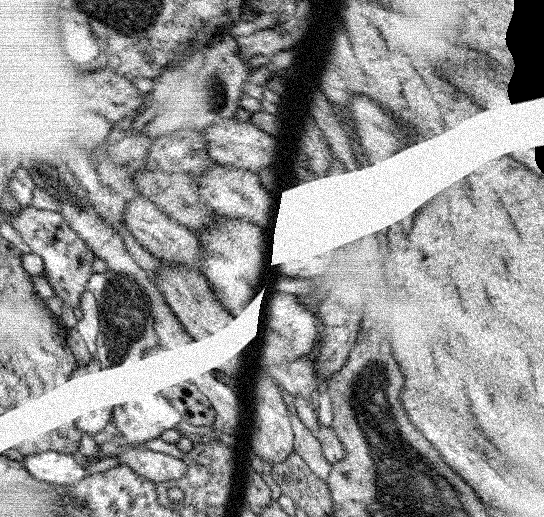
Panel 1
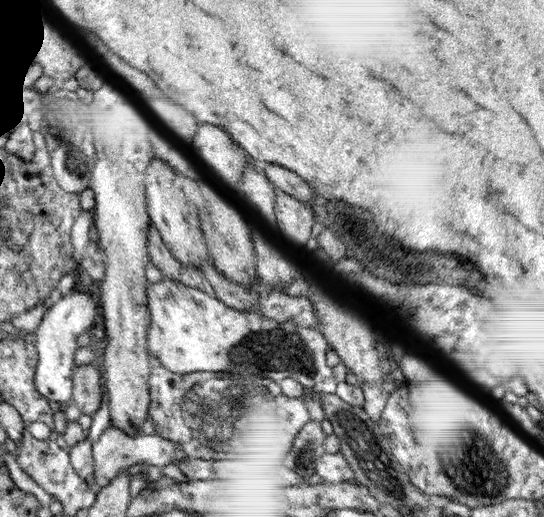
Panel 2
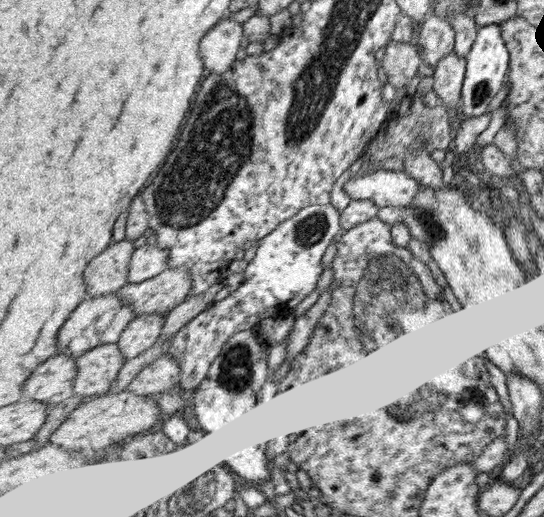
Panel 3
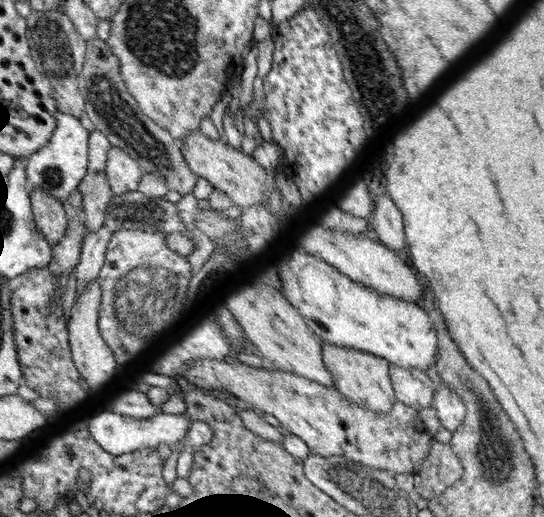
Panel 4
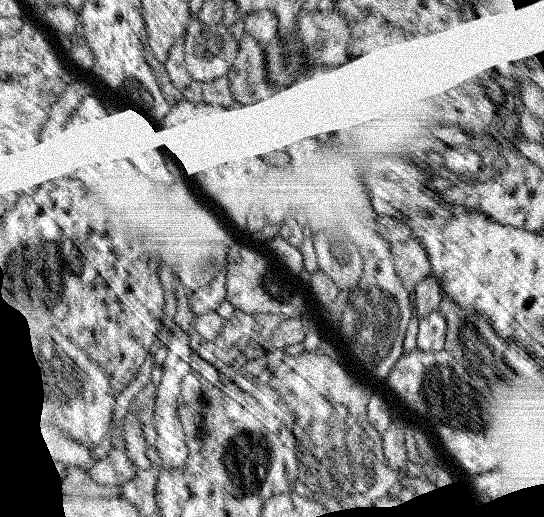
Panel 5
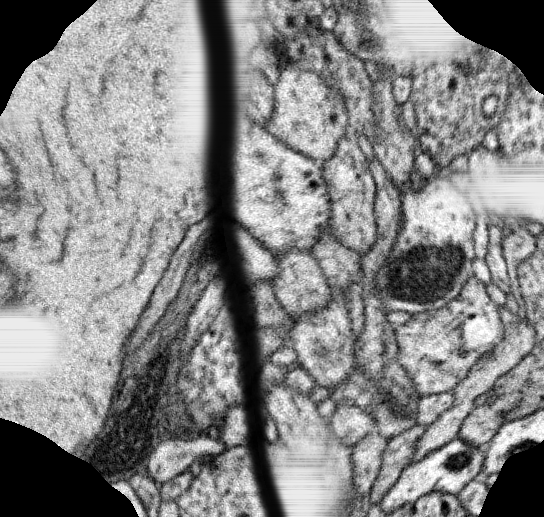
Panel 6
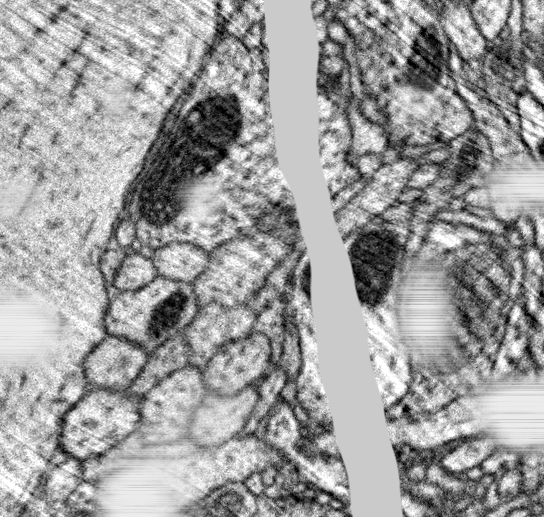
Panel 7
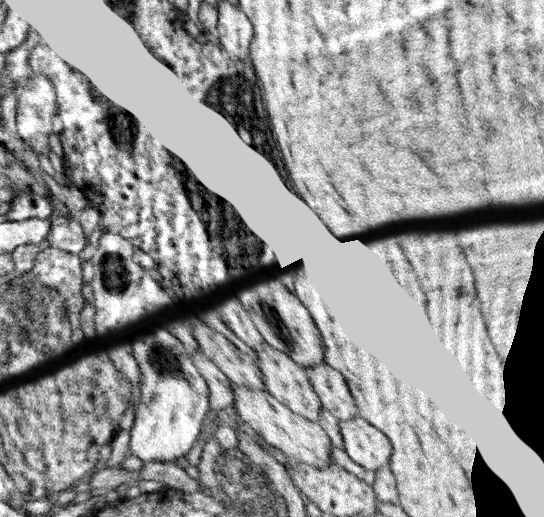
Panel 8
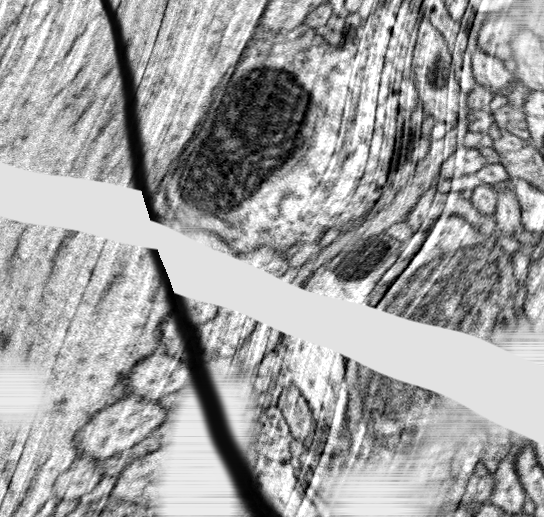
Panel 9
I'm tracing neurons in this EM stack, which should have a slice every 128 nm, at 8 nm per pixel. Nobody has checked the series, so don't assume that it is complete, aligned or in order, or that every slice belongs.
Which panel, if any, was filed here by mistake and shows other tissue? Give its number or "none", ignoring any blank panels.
5

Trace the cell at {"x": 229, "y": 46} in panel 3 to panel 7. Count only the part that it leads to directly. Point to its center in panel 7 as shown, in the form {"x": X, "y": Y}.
{"x": 257, "y": 3}

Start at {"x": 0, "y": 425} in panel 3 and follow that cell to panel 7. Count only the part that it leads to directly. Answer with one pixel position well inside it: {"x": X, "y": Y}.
{"x": 104, "y": 417}

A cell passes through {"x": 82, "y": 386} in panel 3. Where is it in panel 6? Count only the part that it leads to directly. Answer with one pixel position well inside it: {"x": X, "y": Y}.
{"x": 313, "y": 120}

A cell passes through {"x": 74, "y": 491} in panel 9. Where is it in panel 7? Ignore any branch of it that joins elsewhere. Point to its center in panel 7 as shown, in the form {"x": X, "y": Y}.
{"x": 68, "y": 477}

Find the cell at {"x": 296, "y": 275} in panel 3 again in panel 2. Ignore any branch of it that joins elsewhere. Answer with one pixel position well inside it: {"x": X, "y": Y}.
{"x": 191, "y": 334}

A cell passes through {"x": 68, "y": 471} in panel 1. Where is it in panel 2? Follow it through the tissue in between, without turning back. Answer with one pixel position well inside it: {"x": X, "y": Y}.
{"x": 54, "y": 341}

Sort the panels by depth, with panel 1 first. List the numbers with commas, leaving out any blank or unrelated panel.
1, 6, 4, 2, 7, 9, 8, 3

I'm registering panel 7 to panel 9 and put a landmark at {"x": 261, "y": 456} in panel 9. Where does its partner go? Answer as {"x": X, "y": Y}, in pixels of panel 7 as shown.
{"x": 267, "y": 428}

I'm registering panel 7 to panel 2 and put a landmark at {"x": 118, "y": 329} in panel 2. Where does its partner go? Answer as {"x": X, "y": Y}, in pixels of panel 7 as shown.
{"x": 396, "y": 438}

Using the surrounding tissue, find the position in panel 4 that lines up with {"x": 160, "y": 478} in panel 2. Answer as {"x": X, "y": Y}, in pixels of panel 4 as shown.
{"x": 67, "y": 365}

